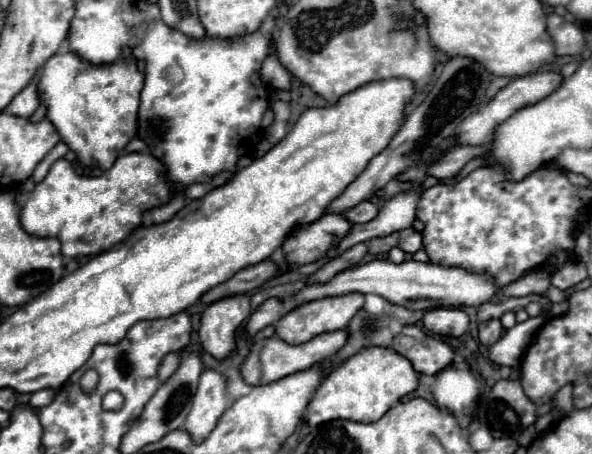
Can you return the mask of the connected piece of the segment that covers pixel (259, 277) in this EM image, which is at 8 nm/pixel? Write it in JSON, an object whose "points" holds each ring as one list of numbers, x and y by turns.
{"points":[[264,259,252,267,244,267,240,269,234,277,230,277,228,281,216,285,214,289,210,289,200,301,202,303,212,303,216,299,222,299,226,295,234,295,234,293,248,293,258,289,260,285,264,285,266,281,274,279,278,275,278,265,272,259]]}

